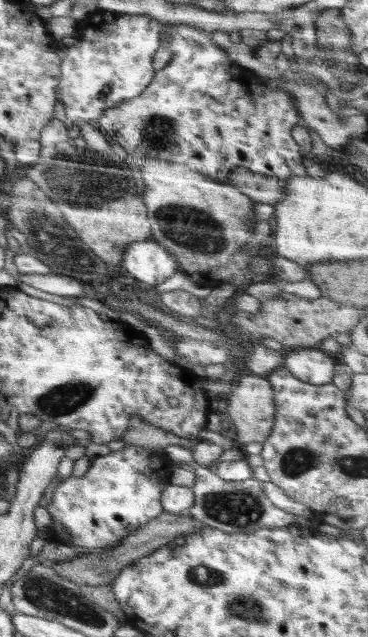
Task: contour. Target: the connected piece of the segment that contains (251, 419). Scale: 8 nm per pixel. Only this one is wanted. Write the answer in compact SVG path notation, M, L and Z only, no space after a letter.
M243 373L233 388L224 397L227 401L226 411L236 427L234 440L236 445L248 443L263 443L272 432L275 423L275 398L271 383L264 377Z

